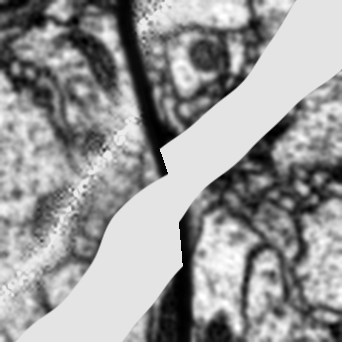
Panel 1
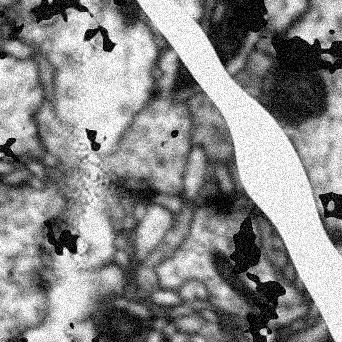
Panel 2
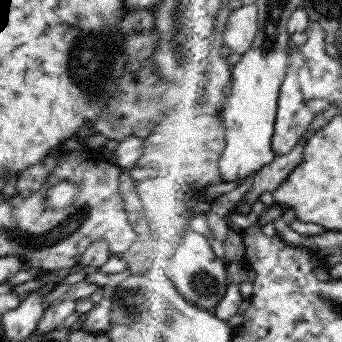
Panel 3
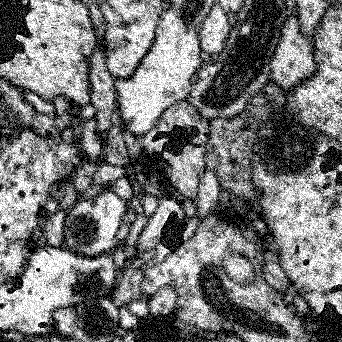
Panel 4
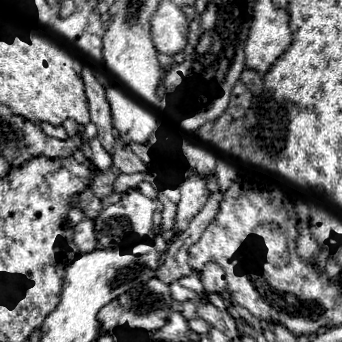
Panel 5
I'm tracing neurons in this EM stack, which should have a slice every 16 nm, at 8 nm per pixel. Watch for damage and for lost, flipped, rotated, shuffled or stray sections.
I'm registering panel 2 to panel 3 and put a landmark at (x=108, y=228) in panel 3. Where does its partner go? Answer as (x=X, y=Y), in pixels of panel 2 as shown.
(x=190, y=268)

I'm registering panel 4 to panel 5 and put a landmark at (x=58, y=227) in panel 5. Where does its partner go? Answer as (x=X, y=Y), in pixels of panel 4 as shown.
(x=35, y=213)

